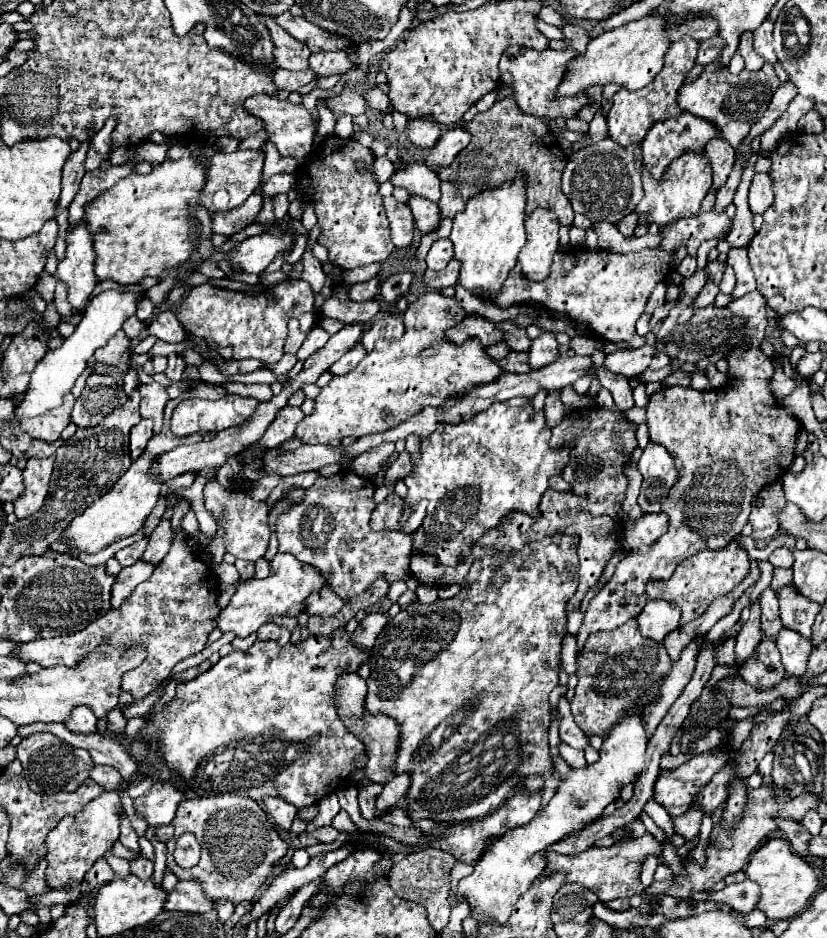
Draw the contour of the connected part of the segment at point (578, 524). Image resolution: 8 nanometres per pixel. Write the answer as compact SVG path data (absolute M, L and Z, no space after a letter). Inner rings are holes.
M548 490L544 494L544 498L541 498L538 512L536 512L534 517L520 512L511 513L502 524L484 535L484 542L476 542L476 546L472 548L474 560L482 554L482 546L484 544L485 550L486 548L496 548L496 550L513 552L514 550L520 550L528 542L539 540L544 536L552 536L555 533L580 536L580 542L578 542L578 550L580 550L580 584L578 584L576 594L568 602L568 612L572 612L572 610L576 610L580 606L580 602L584 600L586 592L598 582L606 562L612 556L610 550L614 552L618 548L620 538L622 538L622 524L620 522L612 520L610 516L590 516L590 512L586 508L586 500L576 496L574 492ZM588 574L592 574L592 578L588 578ZM594 574L598 574L598 576L594 576Z

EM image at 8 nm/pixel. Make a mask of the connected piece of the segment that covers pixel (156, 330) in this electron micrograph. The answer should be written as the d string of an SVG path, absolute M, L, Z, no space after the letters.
M166 310L166 312L160 312L150 324L148 324L148 332L152 336L156 336L158 340L164 340L164 342L182 342L186 338L186 332L184 328L180 326L176 314L172 310Z

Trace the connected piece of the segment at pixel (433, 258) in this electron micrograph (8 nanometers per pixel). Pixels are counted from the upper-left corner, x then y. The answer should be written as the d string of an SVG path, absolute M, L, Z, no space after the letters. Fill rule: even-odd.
M436 240L426 256L426 264L430 270L444 270L446 264L454 256L454 246L450 240Z

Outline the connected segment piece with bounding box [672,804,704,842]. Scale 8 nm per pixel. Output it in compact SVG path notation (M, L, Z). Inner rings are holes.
M692 804L690 810L686 814L682 814L680 818L672 818L672 826L674 826L674 832L684 836L686 842L690 842L698 832L700 832L700 822L702 822L702 810L700 806Z

